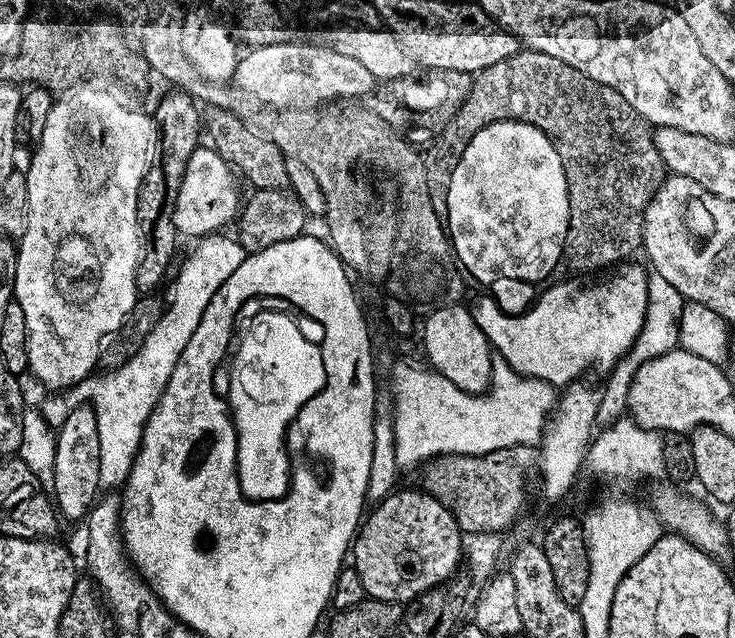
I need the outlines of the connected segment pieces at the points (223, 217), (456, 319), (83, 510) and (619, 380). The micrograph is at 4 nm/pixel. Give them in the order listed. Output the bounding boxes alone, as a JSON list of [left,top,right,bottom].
[[174,146,242,238],[422,303,494,395],[50,406,101,521],[596,271,685,426]]

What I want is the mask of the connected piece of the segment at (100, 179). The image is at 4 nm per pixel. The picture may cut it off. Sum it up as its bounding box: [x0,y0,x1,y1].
[14,90,158,390]

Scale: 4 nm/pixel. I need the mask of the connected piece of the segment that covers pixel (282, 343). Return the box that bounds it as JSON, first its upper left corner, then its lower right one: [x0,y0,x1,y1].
[226,312,328,500]

